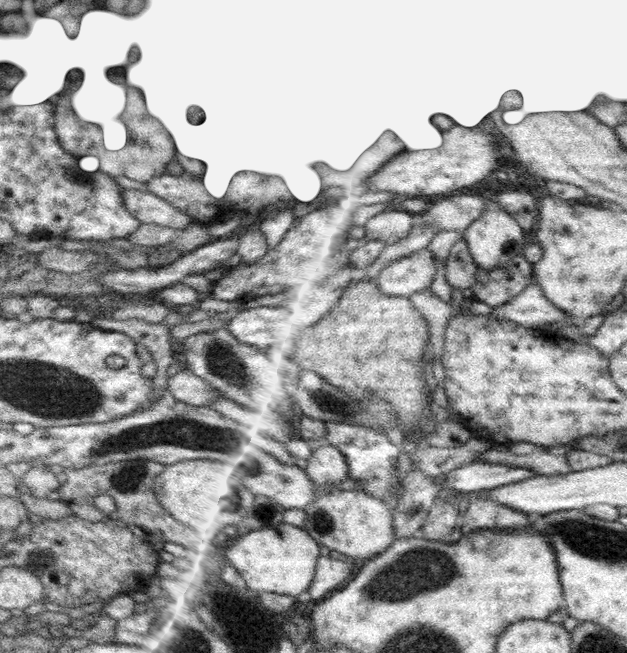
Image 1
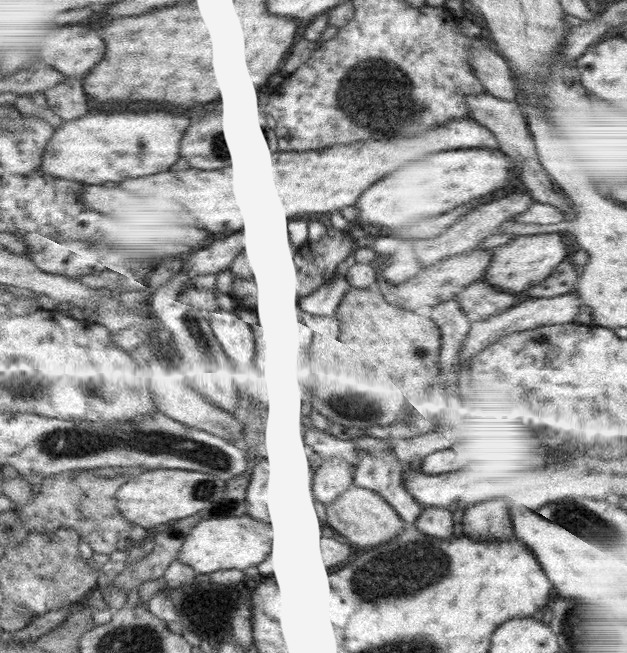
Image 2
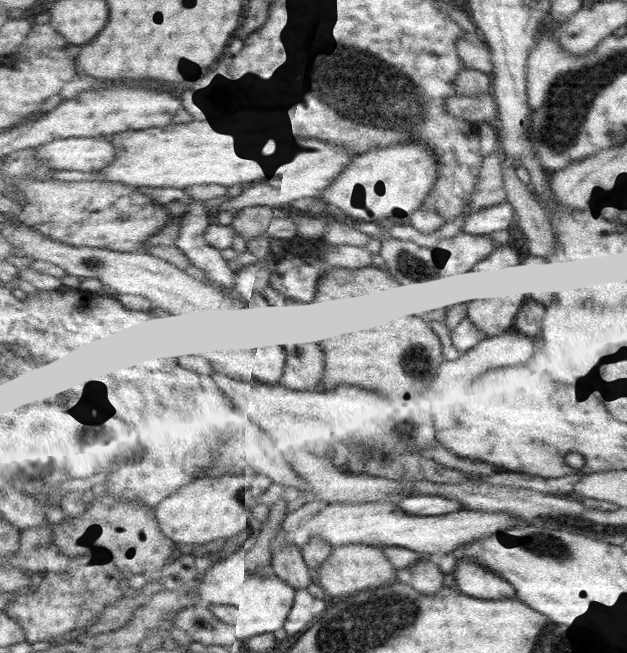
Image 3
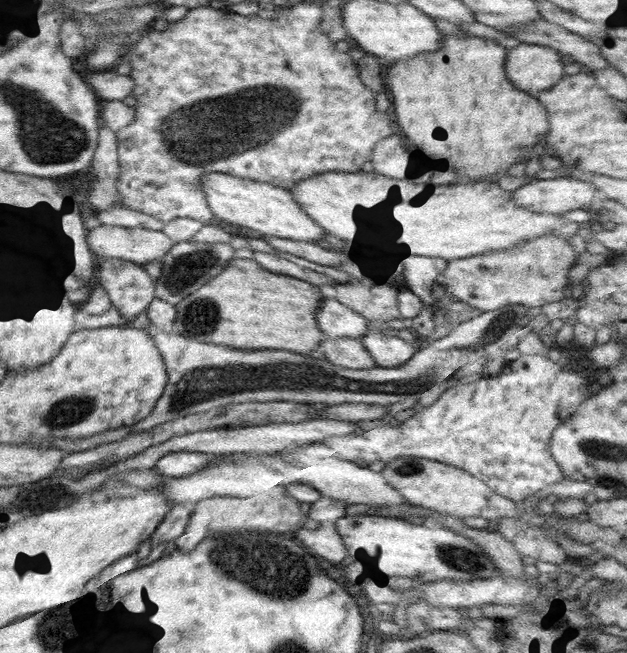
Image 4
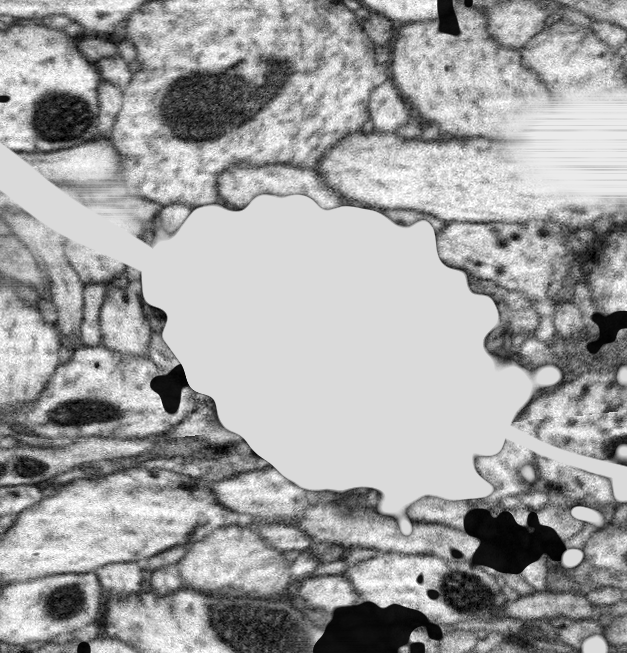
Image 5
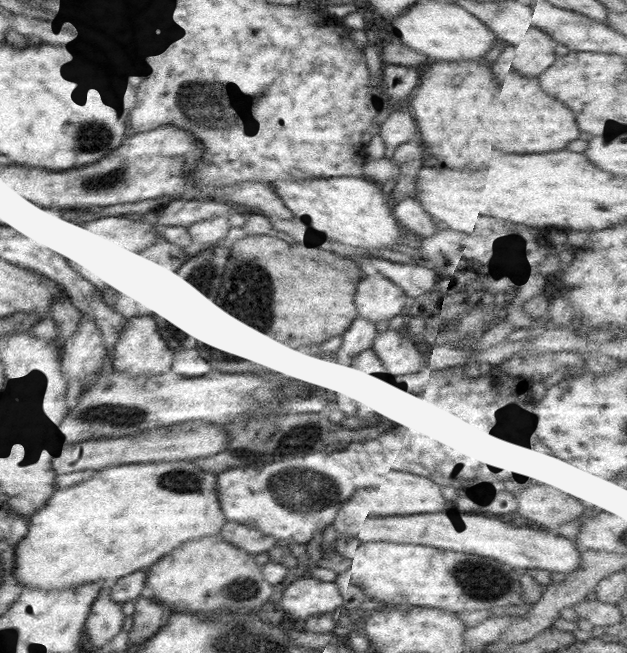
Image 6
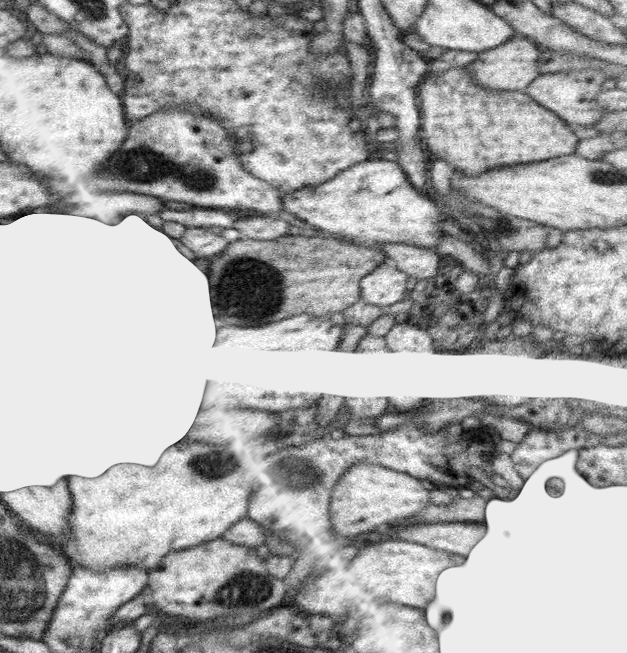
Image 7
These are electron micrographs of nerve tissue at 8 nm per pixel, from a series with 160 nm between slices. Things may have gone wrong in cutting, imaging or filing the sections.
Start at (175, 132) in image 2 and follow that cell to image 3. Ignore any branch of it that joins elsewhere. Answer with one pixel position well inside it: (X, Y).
(119, 110)

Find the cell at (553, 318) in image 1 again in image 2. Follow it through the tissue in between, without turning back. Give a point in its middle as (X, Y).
(559, 311)

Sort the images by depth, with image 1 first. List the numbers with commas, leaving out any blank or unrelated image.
1, 2, 3, 4, 5, 6, 7

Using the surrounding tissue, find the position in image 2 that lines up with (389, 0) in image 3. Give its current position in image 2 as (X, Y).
(431, 23)

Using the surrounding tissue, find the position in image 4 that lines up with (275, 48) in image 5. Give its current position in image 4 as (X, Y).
(260, 86)

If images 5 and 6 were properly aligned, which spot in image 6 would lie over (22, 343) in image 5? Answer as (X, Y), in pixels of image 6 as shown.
(36, 354)

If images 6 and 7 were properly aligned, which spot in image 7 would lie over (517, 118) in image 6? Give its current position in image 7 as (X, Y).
(510, 122)

